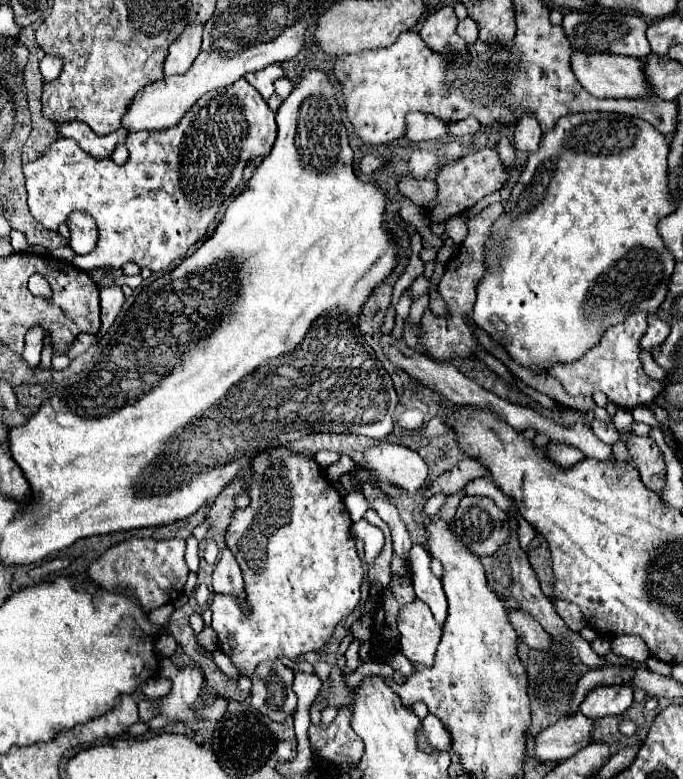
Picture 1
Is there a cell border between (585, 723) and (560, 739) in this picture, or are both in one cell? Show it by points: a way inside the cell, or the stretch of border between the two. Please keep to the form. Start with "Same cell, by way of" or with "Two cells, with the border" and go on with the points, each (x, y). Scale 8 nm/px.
Same cell, by way of (572, 730)

